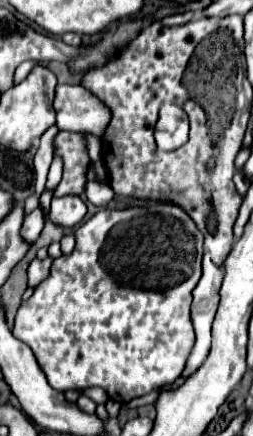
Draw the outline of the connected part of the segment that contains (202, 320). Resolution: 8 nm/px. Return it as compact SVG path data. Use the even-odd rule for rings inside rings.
M205 252L202 259L201 279L193 289L191 317L193 317L193 329L195 329L195 345L193 345L193 351L189 353L189 361L185 363L181 379L177 379L169 387L165 385L163 389L159 389L159 393L175 391L179 385L183 385L189 379L189 375L193 375L203 365L211 347L211 323L219 305L219 289L221 289L223 275L225 275L223 269L213 265L209 253Z

